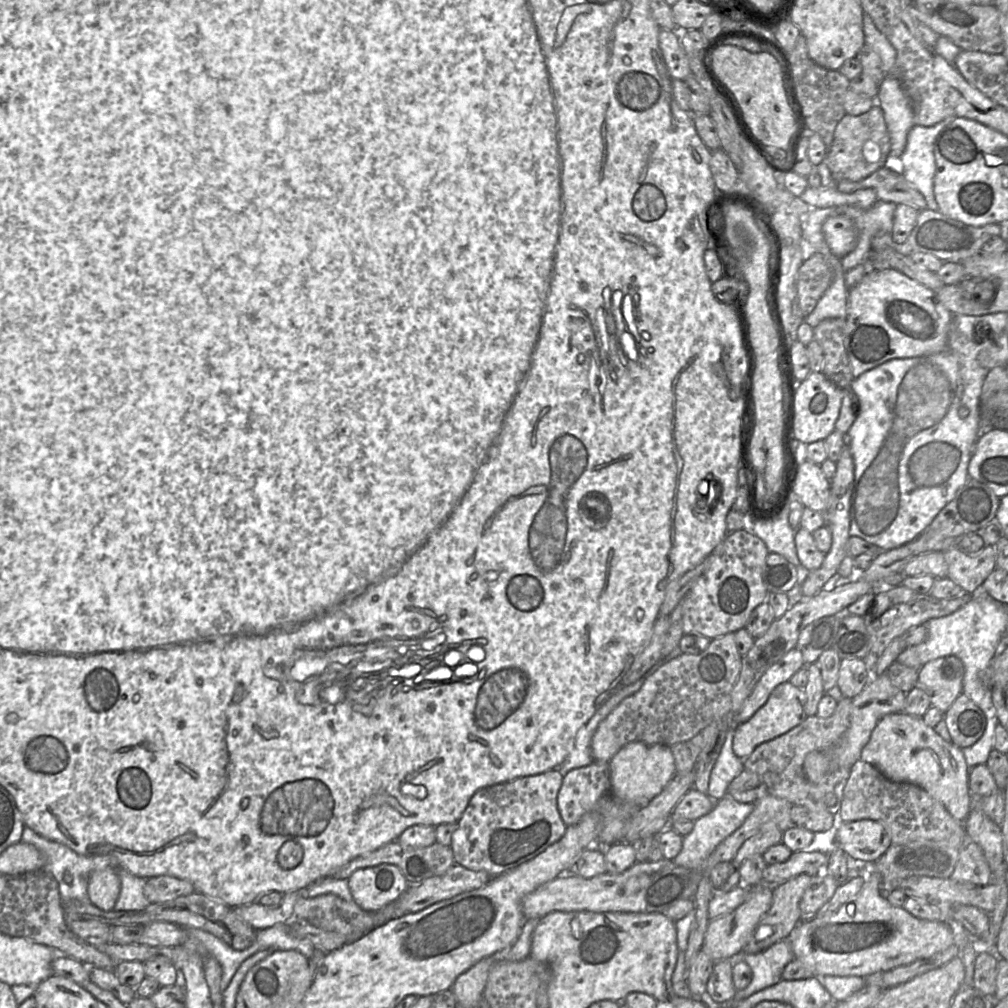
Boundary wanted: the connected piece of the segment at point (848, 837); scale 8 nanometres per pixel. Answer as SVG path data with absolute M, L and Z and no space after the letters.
M870 819L839 822L833 832L836 845L849 858L864 862L875 862L892 844L885 826Z

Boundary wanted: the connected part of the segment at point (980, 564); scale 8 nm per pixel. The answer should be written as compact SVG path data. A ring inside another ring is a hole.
M957 545L945 550L947 578L969 594L980 591L981 585L996 568L995 546L985 546L977 555L965 554Z

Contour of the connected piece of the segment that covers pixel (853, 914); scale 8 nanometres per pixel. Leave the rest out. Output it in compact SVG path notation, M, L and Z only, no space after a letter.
M877 869L866 870L859 876L865 878L865 883L854 900L843 904L832 914L803 919L786 938L791 943L794 959L806 965L814 976L860 976L865 978L880 971L891 970L919 959L928 958L954 944L954 935L946 922L917 918L903 907L895 907L883 898L879 893L881 875Z

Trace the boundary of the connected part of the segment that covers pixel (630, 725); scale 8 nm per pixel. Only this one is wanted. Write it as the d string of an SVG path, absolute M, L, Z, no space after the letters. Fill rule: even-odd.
M734 632L712 639L709 646L700 653L682 653L666 662L646 678L636 693L624 698L600 722L591 740L593 762L609 762L623 746L630 742L663 744L670 747L693 738L721 717L731 717L732 719L731 694L741 667L742 656L737 649Z

